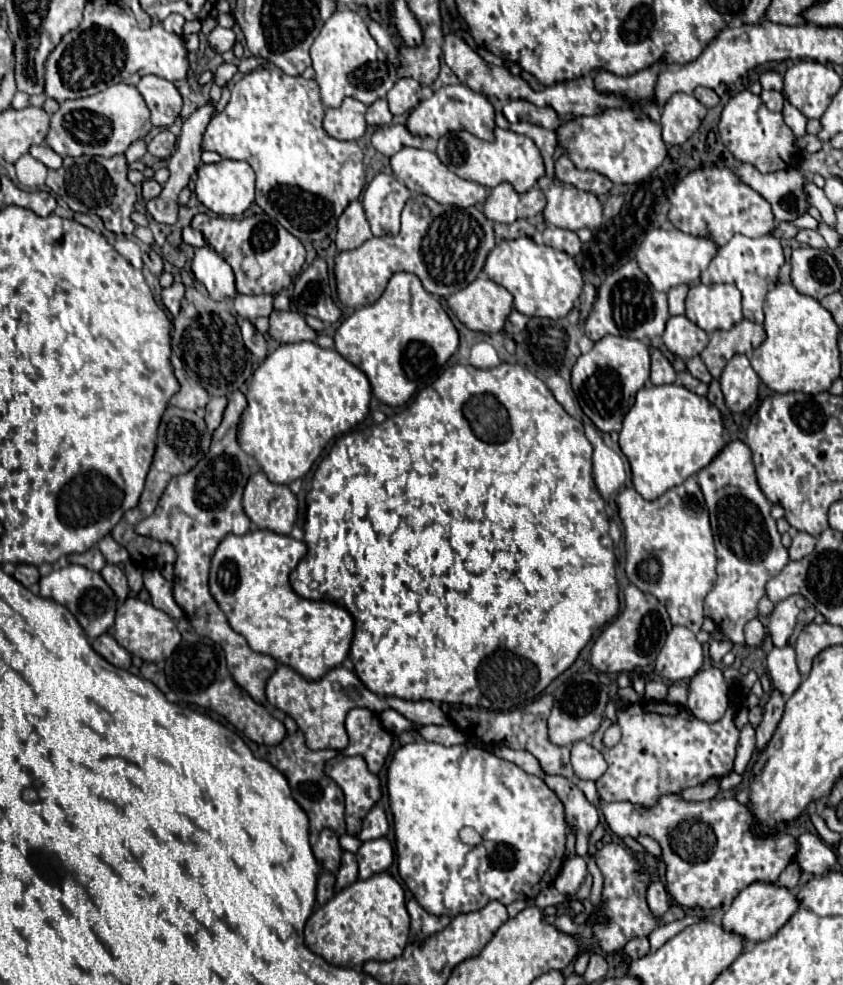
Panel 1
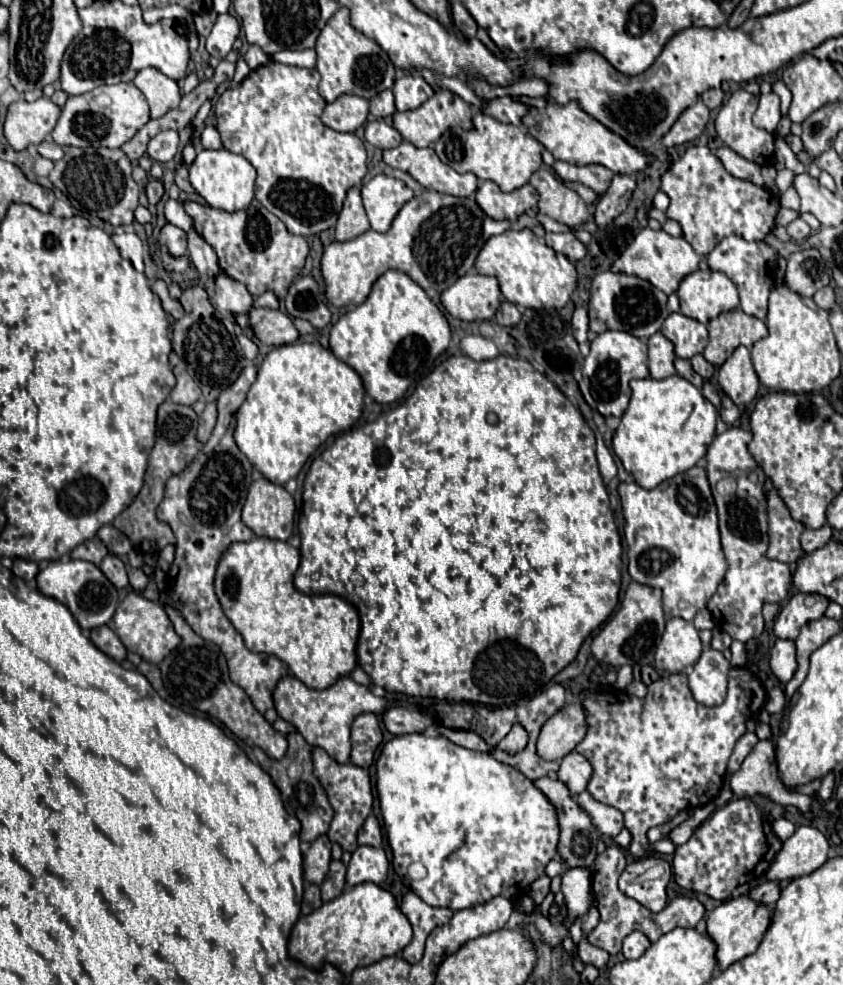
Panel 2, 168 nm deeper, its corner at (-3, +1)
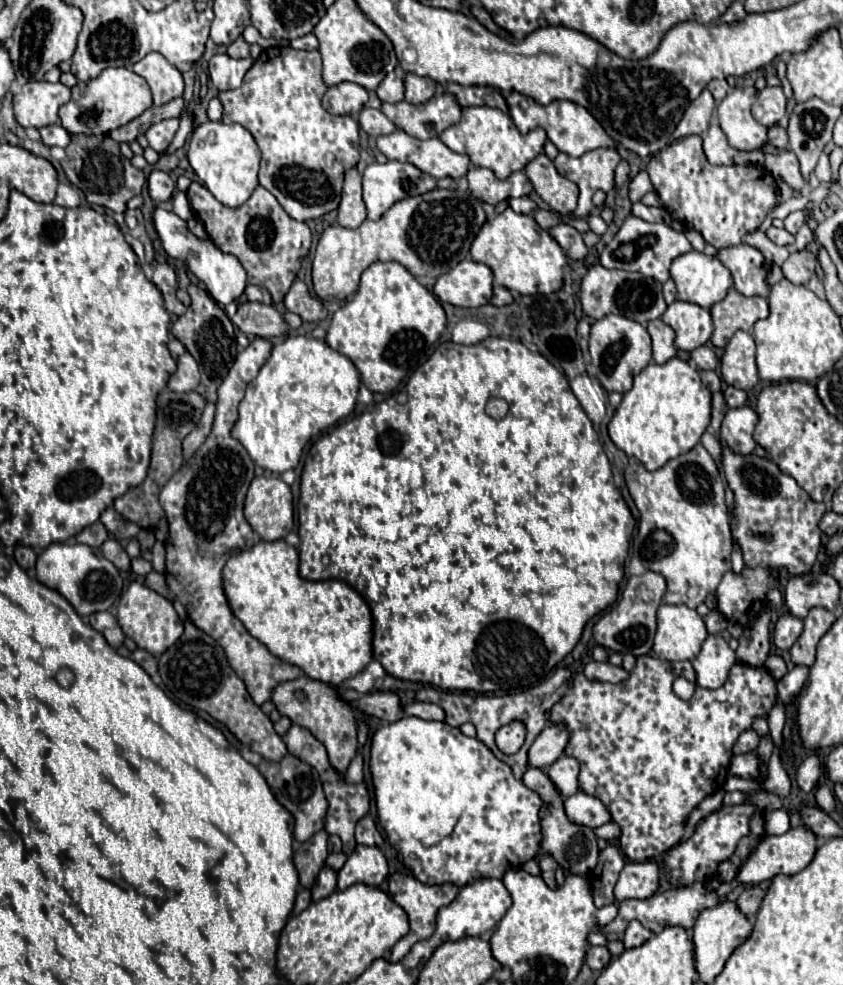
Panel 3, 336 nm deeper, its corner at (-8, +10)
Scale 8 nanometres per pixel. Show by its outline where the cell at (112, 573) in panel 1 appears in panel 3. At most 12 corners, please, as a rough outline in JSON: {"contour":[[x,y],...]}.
{"contour":[[113,540],[101,546],[103,556],[119,570],[129,570],[129,556],[125,548]]}

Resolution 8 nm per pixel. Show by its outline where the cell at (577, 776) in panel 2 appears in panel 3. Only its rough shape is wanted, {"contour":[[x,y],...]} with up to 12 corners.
{"contour":[[559,756],[547,776],[561,796],[579,792],[579,762]]}

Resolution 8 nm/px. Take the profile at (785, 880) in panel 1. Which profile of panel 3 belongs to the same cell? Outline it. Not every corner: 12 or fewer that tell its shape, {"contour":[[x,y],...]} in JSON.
{"contour":[[759,886],[741,892],[735,904],[747,918],[759,910],[765,892]]}

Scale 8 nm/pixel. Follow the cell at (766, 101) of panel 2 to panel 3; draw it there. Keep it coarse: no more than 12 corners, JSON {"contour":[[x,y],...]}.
{"contour":[[765,86],[751,108],[763,126],[785,116],[781,86]]}

